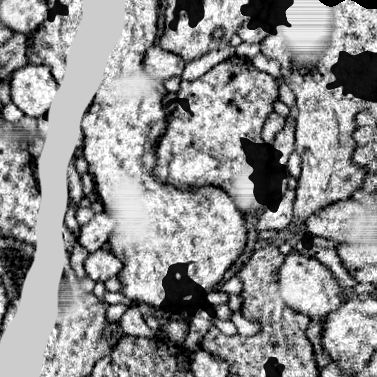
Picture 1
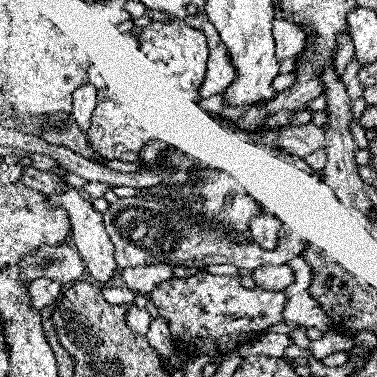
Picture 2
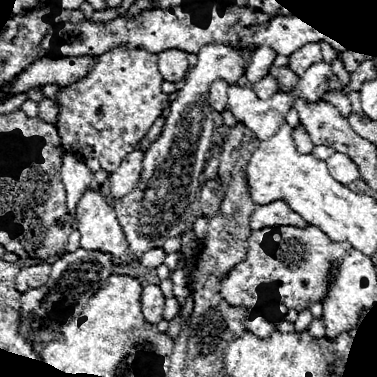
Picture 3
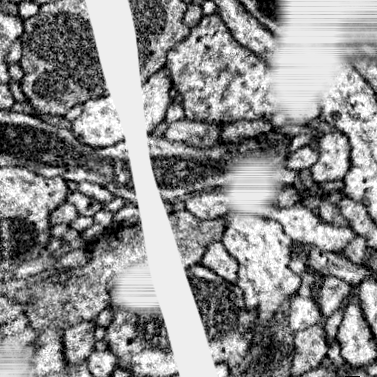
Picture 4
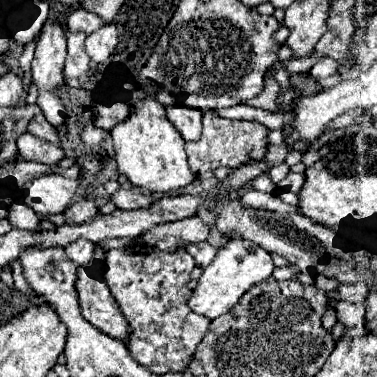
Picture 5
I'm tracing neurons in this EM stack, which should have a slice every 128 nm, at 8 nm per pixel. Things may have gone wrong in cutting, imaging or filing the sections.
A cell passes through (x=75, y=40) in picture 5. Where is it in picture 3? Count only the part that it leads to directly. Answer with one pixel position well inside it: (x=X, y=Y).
(x=337, y=98)

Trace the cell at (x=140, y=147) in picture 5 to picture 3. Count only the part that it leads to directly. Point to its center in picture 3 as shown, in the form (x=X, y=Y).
(x=275, y=171)

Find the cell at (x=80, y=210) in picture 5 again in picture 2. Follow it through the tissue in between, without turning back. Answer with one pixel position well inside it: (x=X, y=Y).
(x=263, y=230)

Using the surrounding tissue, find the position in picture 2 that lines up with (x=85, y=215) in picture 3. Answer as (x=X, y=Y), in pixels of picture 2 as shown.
(x=109, y=288)

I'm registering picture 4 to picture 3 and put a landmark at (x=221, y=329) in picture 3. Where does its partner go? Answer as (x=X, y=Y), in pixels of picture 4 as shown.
(x=67, y=292)

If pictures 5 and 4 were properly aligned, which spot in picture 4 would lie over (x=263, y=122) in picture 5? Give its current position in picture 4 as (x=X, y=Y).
(x=107, y=266)

